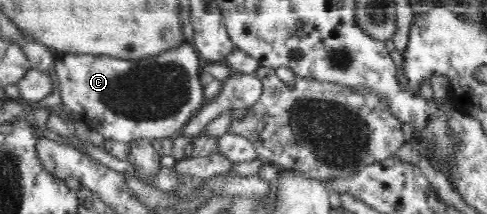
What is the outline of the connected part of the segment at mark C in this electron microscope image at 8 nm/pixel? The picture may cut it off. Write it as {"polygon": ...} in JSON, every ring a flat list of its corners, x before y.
{"polygon":[[190,43,138,60,106,55,61,53,55,60,60,95,74,121,82,121,108,141,175,138,208,100,200,82,202,65]]}

